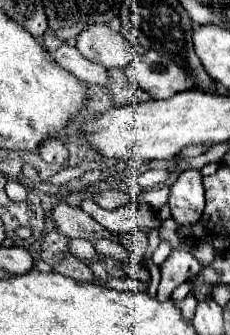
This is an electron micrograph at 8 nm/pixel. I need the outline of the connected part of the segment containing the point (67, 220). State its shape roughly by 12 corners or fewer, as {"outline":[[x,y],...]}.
{"outline":[[60,202],[54,208],[56,228],[68,238],[96,242],[118,234],[98,226],[78,206]]}

